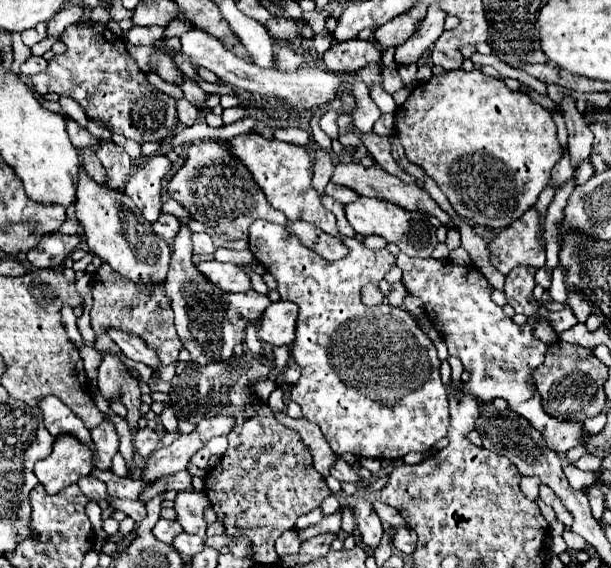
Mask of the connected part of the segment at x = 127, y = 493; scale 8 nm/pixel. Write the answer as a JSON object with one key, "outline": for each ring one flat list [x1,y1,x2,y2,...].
{"outline":[[93,467,91,475,107,486,107,493,111,497,117,497,120,499,138,499,139,493,149,484,144,482,142,479,133,478,120,478,117,477,111,470,99,470]]}

